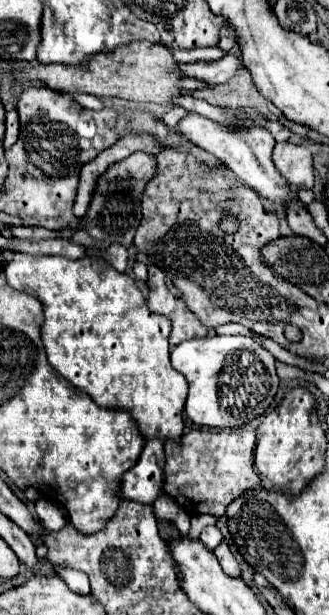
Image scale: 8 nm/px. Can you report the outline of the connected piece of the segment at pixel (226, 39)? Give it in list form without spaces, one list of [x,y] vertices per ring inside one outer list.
[[[224,27],[224,29],[220,31],[220,43],[218,43],[218,47],[224,49],[224,51],[230,51],[230,49],[236,47],[236,45],[238,45],[236,33],[232,33],[232,27]]]

